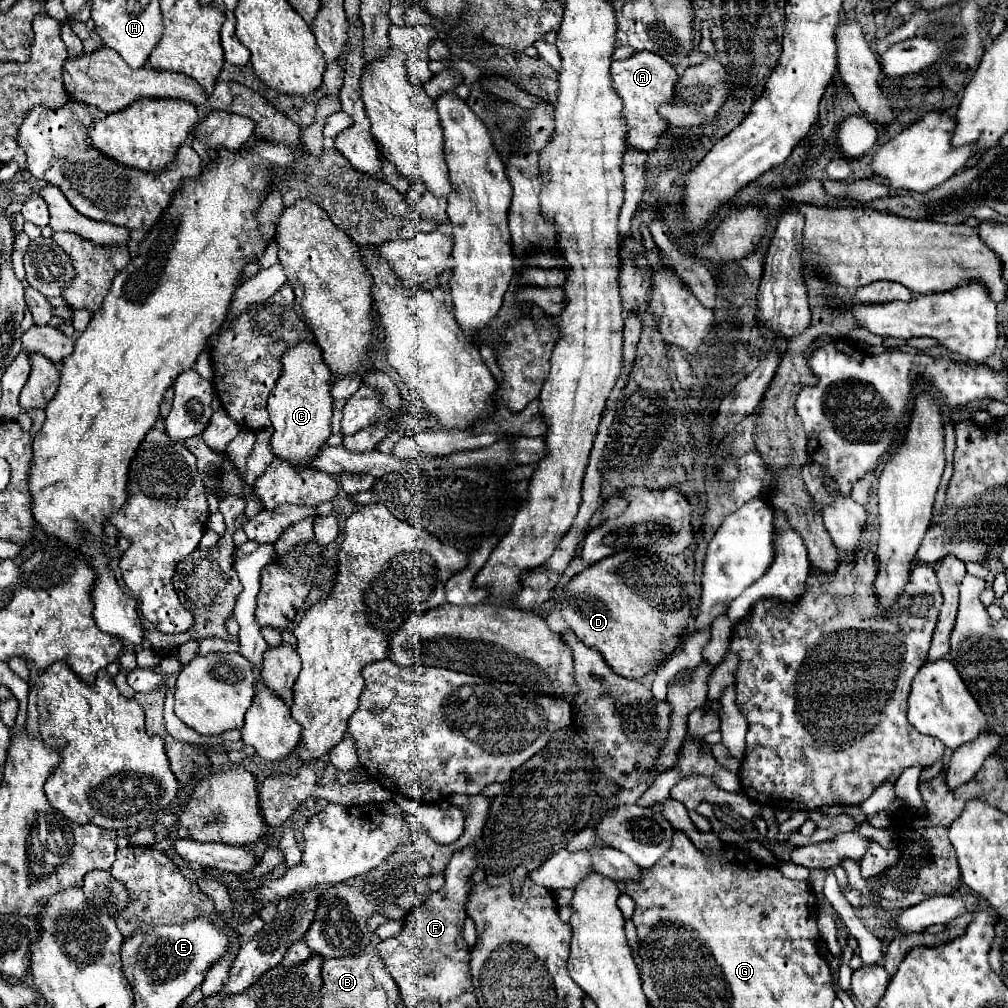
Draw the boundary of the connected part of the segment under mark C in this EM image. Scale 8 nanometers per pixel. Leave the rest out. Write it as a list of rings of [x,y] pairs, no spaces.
[[[300,342],[296,348],[290,348],[284,354],[282,364],[284,372],[268,398],[268,412],[274,426],[270,448],[276,458],[294,468],[310,468],[310,462],[318,456],[330,436],[330,372],[324,364],[322,350],[314,342]]]

